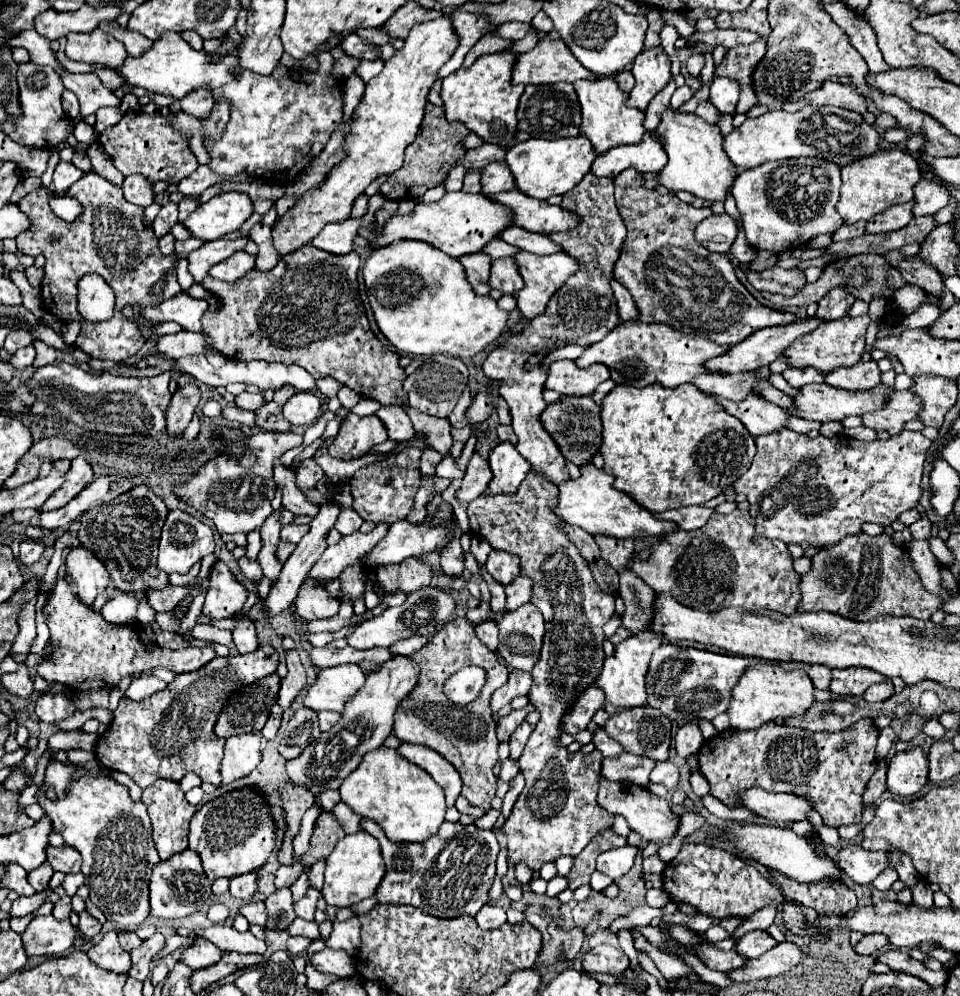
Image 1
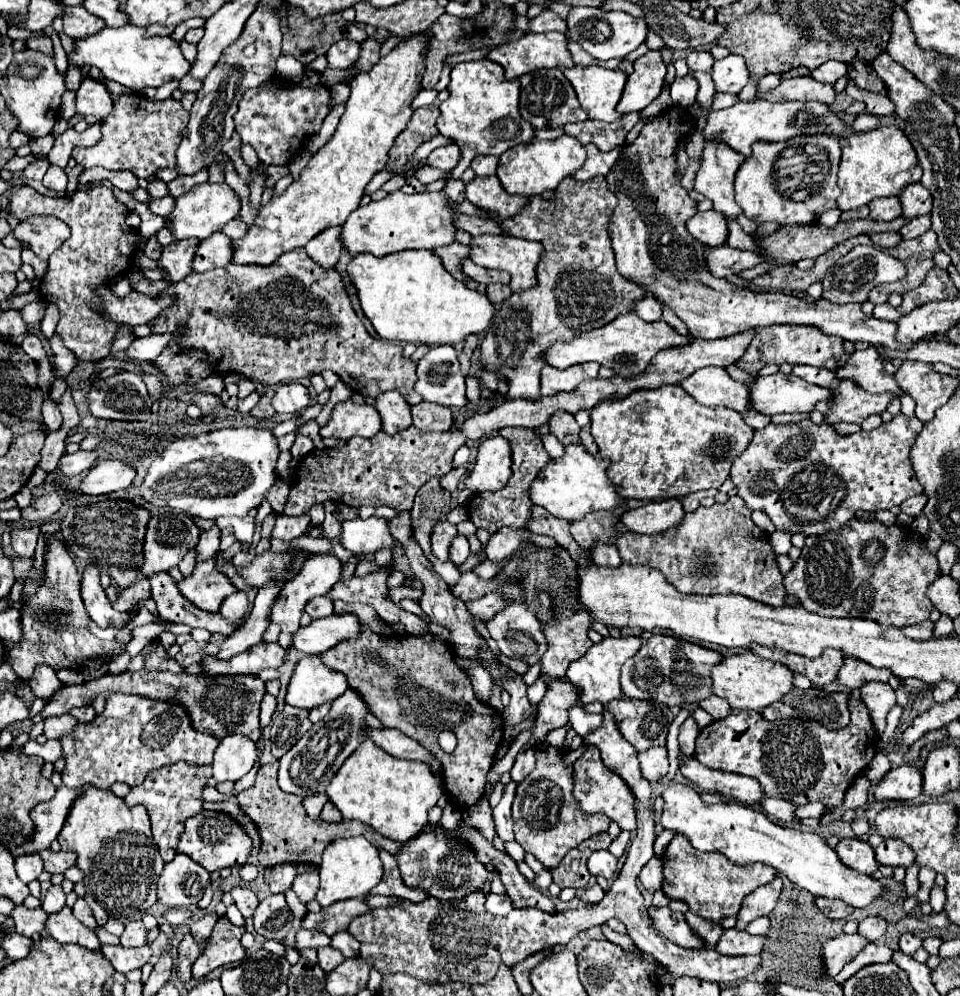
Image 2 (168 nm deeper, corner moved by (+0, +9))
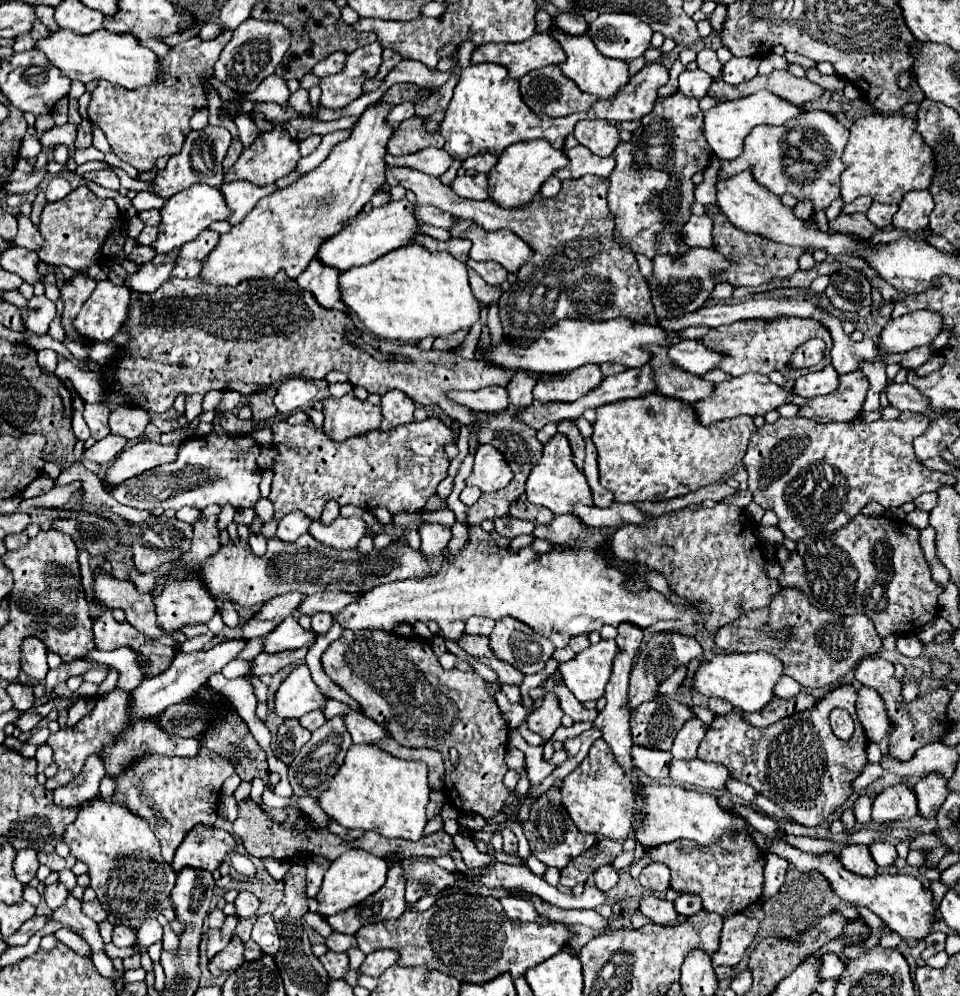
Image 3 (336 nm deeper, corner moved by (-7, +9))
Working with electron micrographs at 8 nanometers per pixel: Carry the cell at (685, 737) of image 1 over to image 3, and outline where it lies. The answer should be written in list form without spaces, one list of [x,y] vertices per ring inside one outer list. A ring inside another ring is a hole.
[[[690,718],[686,720],[686,724],[682,726],[682,730],[678,732],[674,746],[672,746],[672,756],[676,759],[692,760],[697,758],[698,744],[702,742],[706,734],[706,724],[698,718]]]

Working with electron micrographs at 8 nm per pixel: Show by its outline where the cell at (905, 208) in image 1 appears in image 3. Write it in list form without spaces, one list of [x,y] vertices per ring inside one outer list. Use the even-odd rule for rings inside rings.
[[[874,202],[870,206],[870,210],[866,212],[866,216],[876,228],[888,228],[892,224],[892,216],[894,216],[896,210],[898,210],[896,204],[878,204],[878,202]]]

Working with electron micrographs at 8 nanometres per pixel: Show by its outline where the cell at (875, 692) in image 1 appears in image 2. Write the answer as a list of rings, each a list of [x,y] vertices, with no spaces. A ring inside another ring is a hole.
[[[867,682],[861,688],[861,698],[863,698],[869,714],[873,714],[877,734],[881,734],[885,730],[885,724],[887,724],[885,716],[895,706],[893,688],[889,684],[885,684],[885,682]]]

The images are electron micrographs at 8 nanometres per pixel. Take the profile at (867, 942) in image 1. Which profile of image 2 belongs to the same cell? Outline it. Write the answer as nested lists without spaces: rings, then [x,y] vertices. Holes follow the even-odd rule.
[[[841,934],[829,942],[823,944],[823,956],[825,956],[825,968],[829,974],[837,976],[845,964],[849,964],[867,944],[867,938],[861,934]]]

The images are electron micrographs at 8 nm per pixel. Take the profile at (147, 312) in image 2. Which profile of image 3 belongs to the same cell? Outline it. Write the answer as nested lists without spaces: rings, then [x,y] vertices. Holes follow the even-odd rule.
[[[110,280],[98,282],[96,290],[72,322],[76,334],[92,342],[110,340],[116,332],[120,332],[120,322],[128,318],[128,298],[128,288],[116,286]]]

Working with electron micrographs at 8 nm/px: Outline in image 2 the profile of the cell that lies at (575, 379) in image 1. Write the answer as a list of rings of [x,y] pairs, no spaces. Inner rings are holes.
[[[585,362],[581,366],[571,366],[565,370],[545,366],[541,370],[541,396],[553,396],[555,392],[571,392],[583,380],[593,380],[599,374],[601,364]]]

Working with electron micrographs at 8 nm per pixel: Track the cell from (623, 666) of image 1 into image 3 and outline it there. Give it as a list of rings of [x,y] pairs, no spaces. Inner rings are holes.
[[[600,640],[576,654],[574,660],[558,666],[564,684],[580,700],[598,700],[604,694],[604,686],[610,678],[612,658],[616,656],[614,640]]]

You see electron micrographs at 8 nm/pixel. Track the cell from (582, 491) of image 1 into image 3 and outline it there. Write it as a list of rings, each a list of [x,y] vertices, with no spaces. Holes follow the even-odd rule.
[[[556,434],[550,442],[546,442],[540,460],[534,464],[534,468],[526,480],[528,502],[544,506],[554,514],[570,514],[572,502],[592,504],[592,494],[590,494],[590,486],[586,482],[586,476],[574,466],[572,458],[574,456],[572,456],[570,444],[566,442],[564,434]]]

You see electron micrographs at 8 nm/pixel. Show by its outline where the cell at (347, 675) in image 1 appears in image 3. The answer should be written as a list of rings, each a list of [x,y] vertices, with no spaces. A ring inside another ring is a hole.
[[[306,664],[296,666],[280,684],[274,694],[274,714],[282,720],[300,718],[312,710],[324,706],[326,696],[318,690],[318,686],[310,678],[310,670]]]

